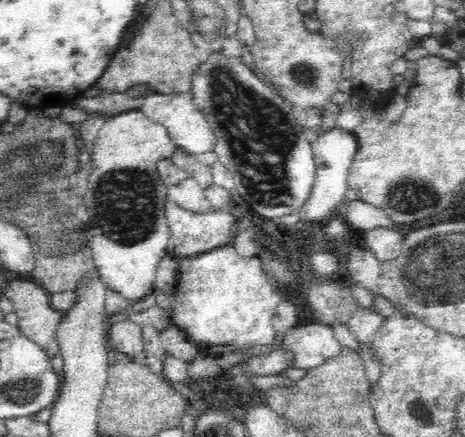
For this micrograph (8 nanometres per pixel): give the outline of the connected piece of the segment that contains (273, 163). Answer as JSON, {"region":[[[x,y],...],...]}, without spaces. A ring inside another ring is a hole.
{"region":[[[220,52],[202,60],[192,92],[194,104],[204,108],[208,122],[218,134],[216,154],[232,172],[236,190],[250,208],[274,222],[296,212],[308,198],[318,168],[312,150],[314,138],[296,122],[292,104],[276,94],[240,58],[226,58]],[[268,114],[272,114],[272,128],[268,128]]]}

